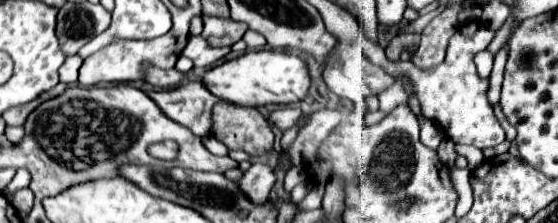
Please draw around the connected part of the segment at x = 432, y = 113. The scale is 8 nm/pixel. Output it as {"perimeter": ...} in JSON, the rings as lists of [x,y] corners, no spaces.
{"perimeter":[[[479,19],[467,21],[459,25],[455,35],[449,39],[447,57],[441,65],[431,71],[421,71],[415,65],[407,65],[407,73],[415,85],[423,113],[429,119],[435,119],[451,141],[461,145],[475,145],[479,149],[495,147],[505,141],[505,131],[487,103],[487,79],[479,79],[473,63],[475,53],[487,49],[493,35],[495,33],[491,27],[487,27],[487,23]]]}

